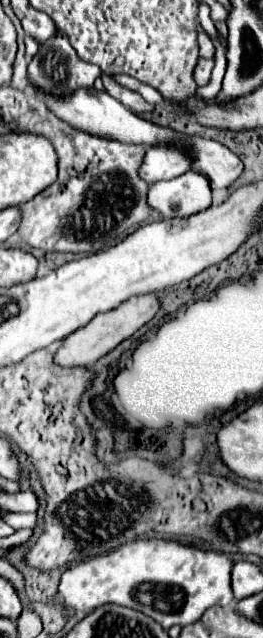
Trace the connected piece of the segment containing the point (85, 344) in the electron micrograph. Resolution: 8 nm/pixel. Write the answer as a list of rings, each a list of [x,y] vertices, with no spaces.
[[[147,293],[147,295],[131,297],[131,299],[123,301],[119,307],[93,317],[91,323],[87,323],[85,327],[77,329],[75,333],[71,333],[69,337],[63,339],[63,345],[55,353],[57,365],[93,365],[97,359],[101,359],[111,349],[115,349],[121,341],[129,339],[143,325],[147,325],[157,315],[159,309],[161,309],[159,297],[155,293]]]

